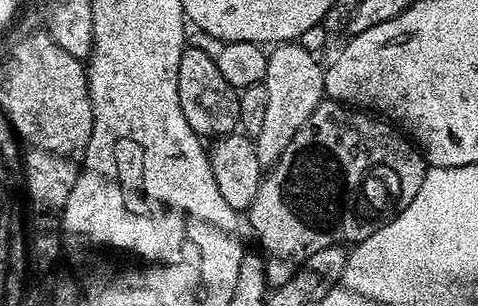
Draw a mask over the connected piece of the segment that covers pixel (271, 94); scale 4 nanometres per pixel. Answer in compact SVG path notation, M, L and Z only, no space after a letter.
M279 43L272 49L267 53L268 66L262 81L266 96L265 120L261 132L253 138L257 159L264 167L273 166L281 159L285 147L293 143L293 135L301 131L305 119L325 100L325 69L322 64L319 66L319 57L314 52L300 43Z

